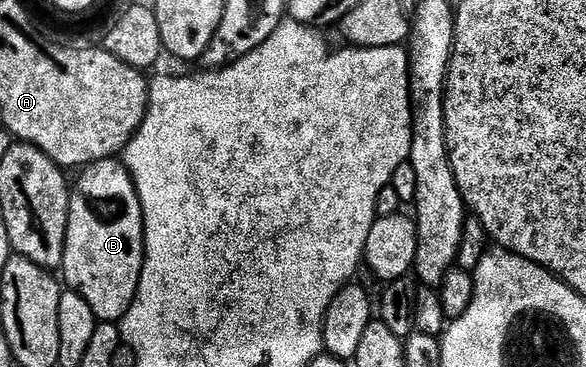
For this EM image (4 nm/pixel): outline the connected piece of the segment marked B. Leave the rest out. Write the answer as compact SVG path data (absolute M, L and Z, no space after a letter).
M102 159L92 163L79 172L76 189L88 199L78 196L70 202L69 220L66 223L65 245L62 248L60 264L61 278L65 286L76 289L78 294L88 301L92 313L99 321L114 319L120 321L130 312L134 298L138 296L138 282L142 276L145 263L145 219L138 190L135 189L134 179L121 162L114 159Z

